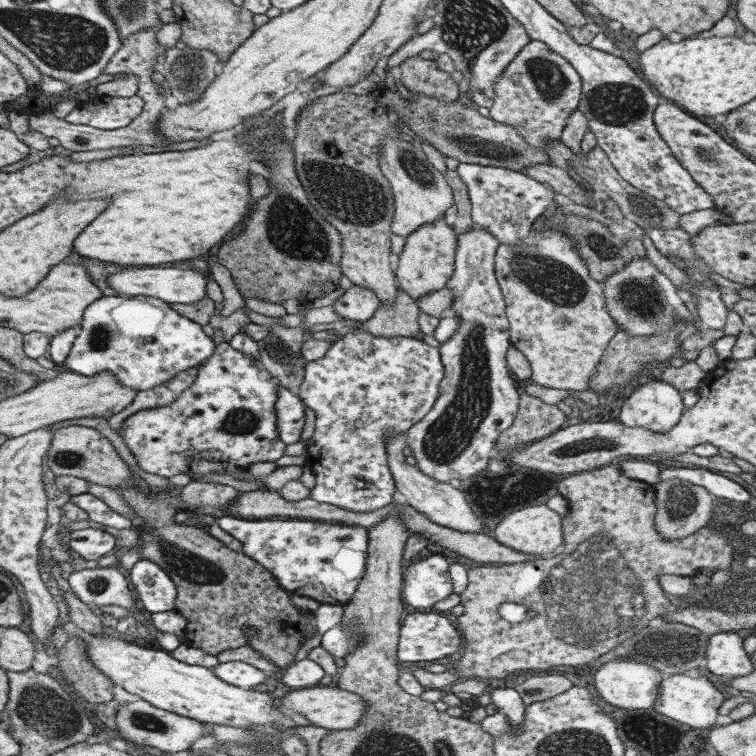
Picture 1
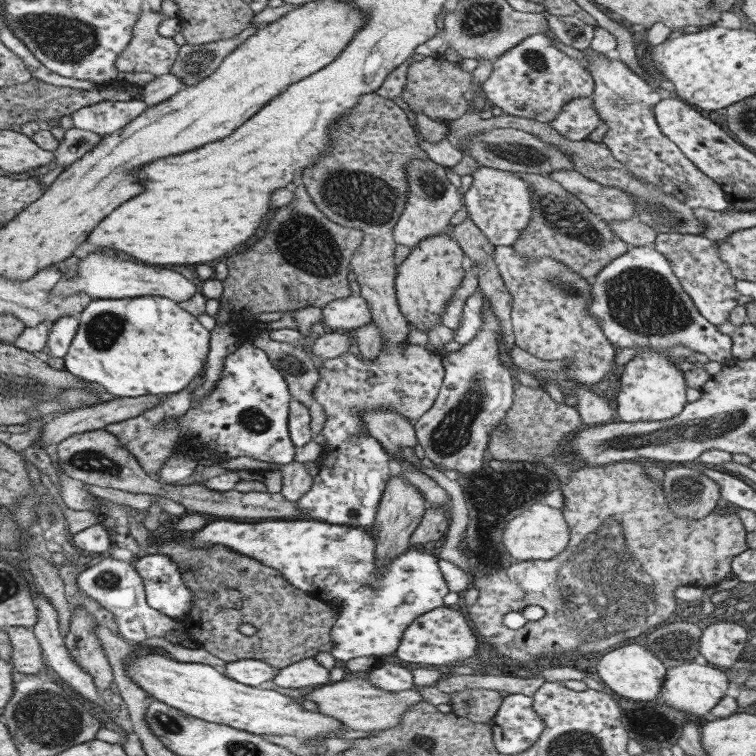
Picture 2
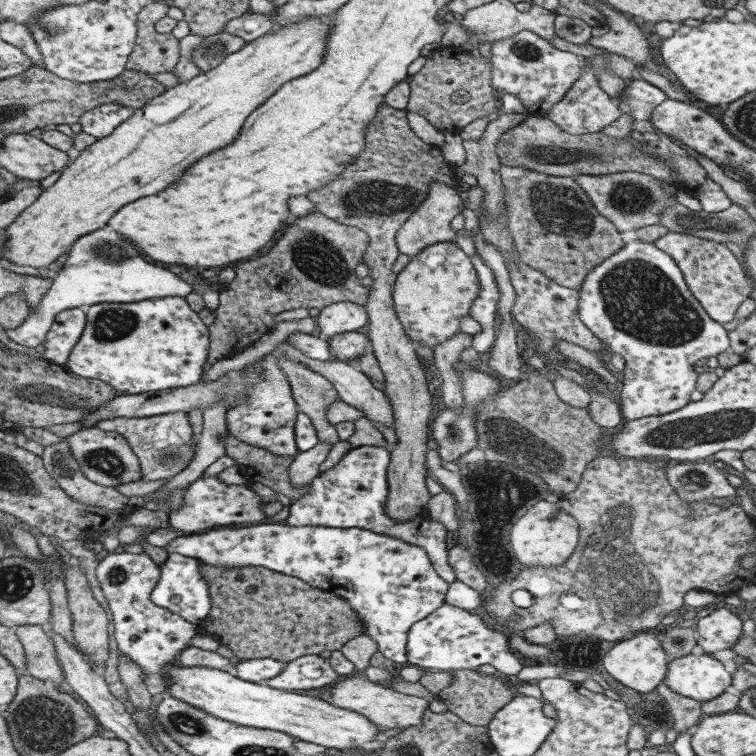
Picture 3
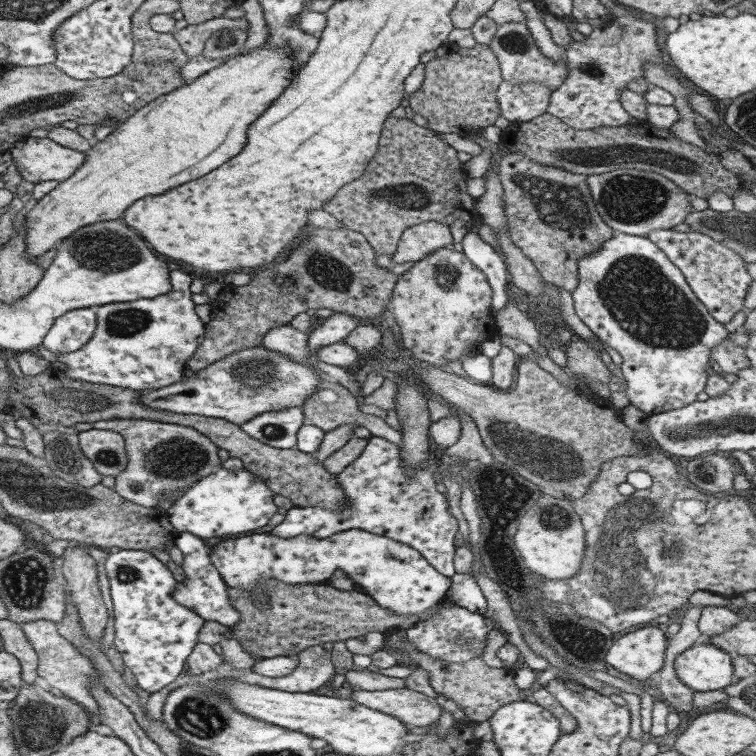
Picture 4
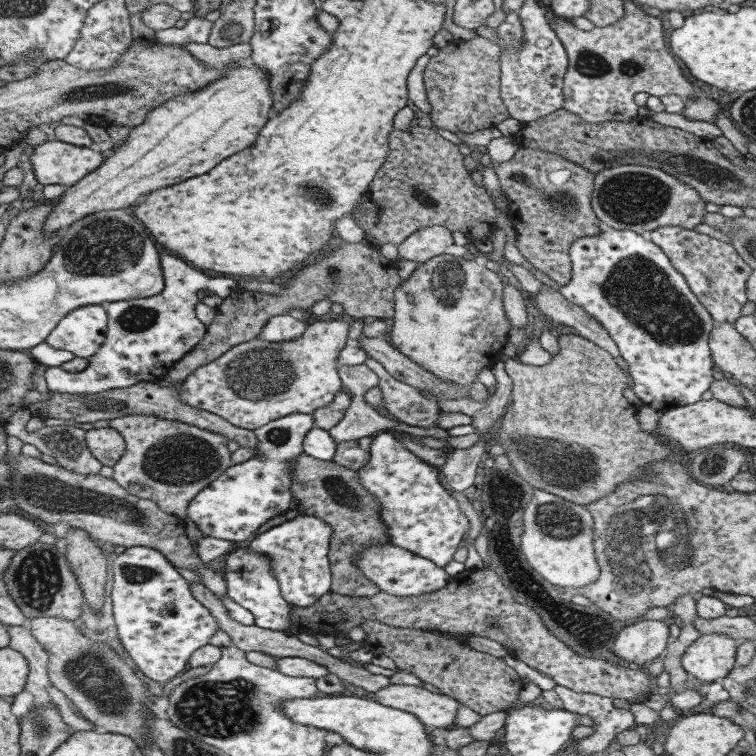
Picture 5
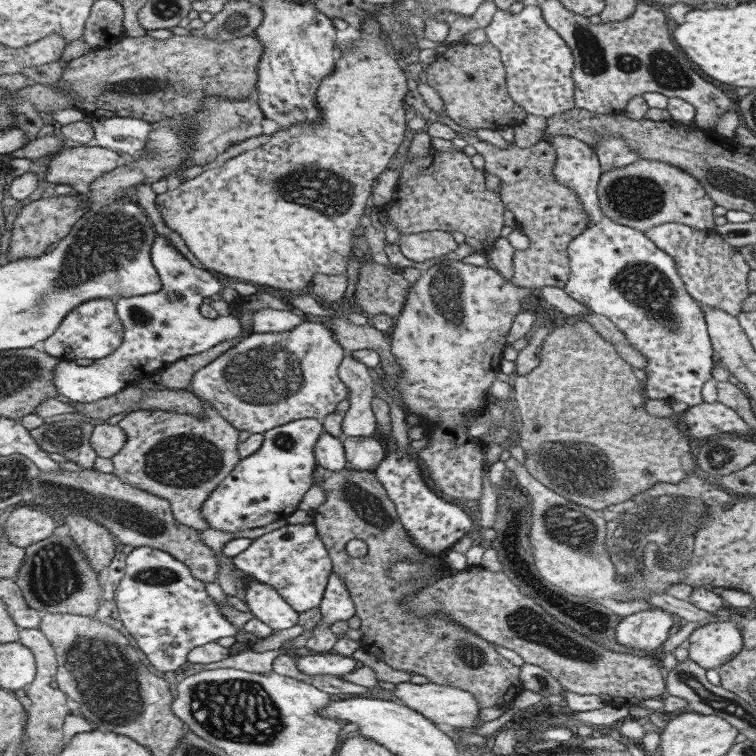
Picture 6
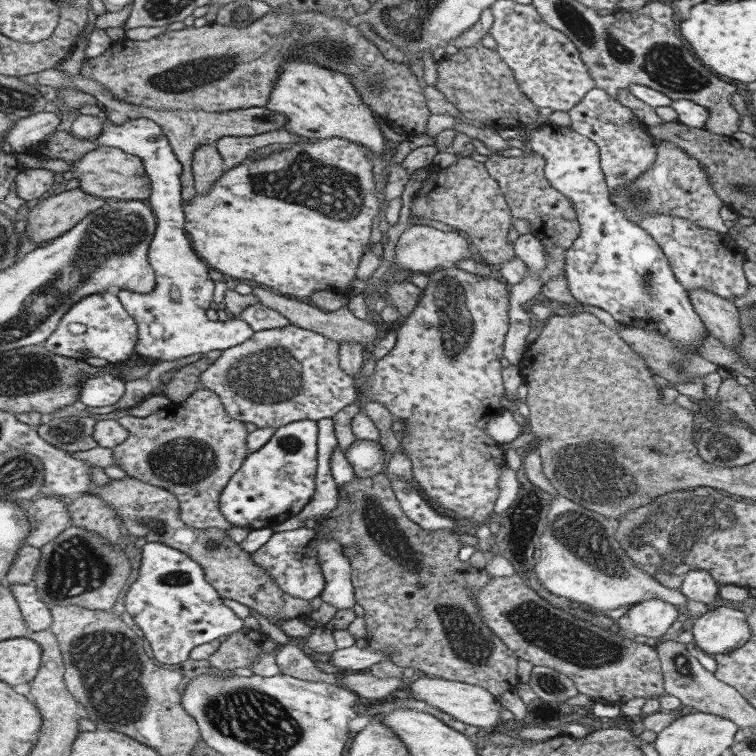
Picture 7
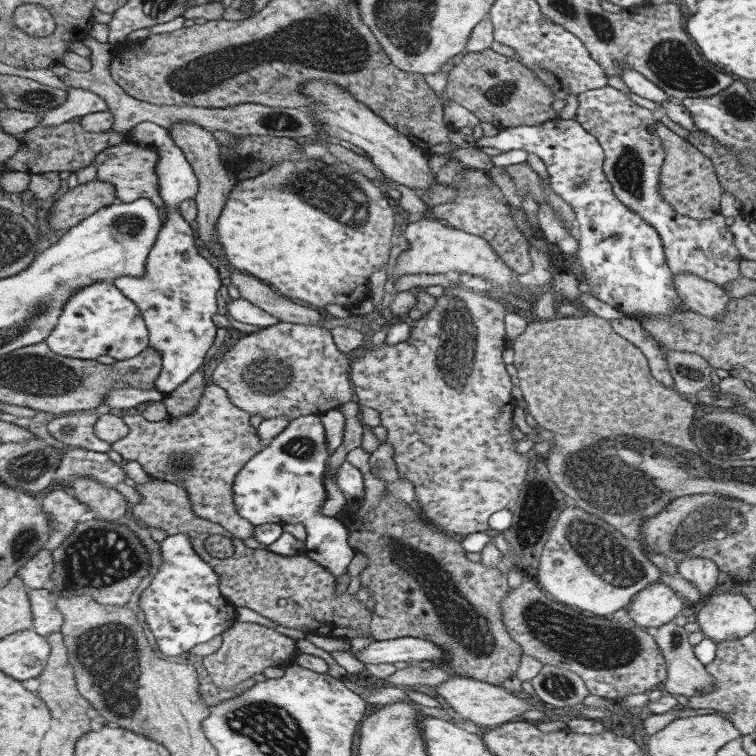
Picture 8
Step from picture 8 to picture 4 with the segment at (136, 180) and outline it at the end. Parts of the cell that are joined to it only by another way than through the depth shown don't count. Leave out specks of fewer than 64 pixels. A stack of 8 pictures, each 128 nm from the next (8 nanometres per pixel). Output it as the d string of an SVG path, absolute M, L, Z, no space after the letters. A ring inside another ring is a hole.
M27 135L8 151L19 175L33 184L67 180L85 160L85 153L65 148L47 137Z

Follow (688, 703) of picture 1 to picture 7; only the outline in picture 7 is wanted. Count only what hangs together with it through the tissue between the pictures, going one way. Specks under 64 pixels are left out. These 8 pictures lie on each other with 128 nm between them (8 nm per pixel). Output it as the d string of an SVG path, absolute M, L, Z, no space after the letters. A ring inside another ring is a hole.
M727 606L701 614L688 626L695 648L709 656L739 648L751 635L747 618L744 611Z

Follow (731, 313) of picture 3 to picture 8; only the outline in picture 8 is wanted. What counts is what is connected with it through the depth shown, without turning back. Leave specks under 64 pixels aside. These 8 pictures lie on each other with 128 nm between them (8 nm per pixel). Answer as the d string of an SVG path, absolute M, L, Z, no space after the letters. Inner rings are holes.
M608 84L593 90L585 90L577 94L575 121L593 135L603 151L603 174L611 185L613 195L619 203L635 212L644 222L647 222L659 236L666 266L672 274L693 274L715 285L726 288L731 282L740 278L738 272L740 261L737 249L733 245L731 232L725 225L725 217L715 214L706 220L694 220L676 214L672 207L661 197L659 192L659 170L664 154L661 141L654 130L655 119L647 108L638 106L626 94Z

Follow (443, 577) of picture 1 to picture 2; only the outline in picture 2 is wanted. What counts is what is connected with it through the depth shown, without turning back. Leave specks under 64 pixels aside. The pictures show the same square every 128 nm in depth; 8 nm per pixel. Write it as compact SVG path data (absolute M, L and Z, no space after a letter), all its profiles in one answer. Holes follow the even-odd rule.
M220 518L211 520L197 531L186 533L182 541L186 545L205 548L225 546L255 559L263 566L278 570L287 583L296 589L303 590L319 600L329 603L339 609L337 620L331 626L330 635L333 646L329 654L342 663L357 656L373 655L377 657L391 656L397 650L403 630L409 622L419 618L442 605L443 597L448 593L446 582L437 566L437 560L424 551L405 549L398 558L394 558L388 568L375 570L375 540L366 529L360 527L339 526L317 522L315 520L298 518L266 518L265 520L244 521Z

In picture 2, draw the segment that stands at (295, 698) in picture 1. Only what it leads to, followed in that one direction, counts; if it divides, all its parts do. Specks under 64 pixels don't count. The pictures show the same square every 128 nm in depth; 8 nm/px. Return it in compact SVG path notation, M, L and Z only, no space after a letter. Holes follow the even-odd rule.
M364 676L347 677L340 682L322 685L317 690L302 693L300 699L314 701L320 714L335 718L342 723L343 728L363 731L397 728L402 722L402 715L421 701L416 687L399 692L387 692L368 683Z

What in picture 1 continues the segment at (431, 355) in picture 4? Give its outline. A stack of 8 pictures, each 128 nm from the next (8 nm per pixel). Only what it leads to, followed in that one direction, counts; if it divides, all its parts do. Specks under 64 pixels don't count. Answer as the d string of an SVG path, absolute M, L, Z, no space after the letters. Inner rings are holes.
M445 219L421 226L409 234L402 251L394 258L396 286L399 286L413 301L419 300L429 292L445 288L445 284L453 275L456 240L451 224Z

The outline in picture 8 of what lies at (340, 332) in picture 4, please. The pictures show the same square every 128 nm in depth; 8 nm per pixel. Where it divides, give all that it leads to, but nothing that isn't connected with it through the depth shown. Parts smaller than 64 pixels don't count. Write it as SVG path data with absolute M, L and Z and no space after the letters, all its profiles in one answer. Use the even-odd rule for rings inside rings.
M279 321L273 326L232 340L229 347L222 358L211 365L205 377L206 383L221 387L229 401L238 409L247 411L249 416L257 414L263 419L269 419L285 415L291 420L325 413L354 399L348 378L348 358L336 350L329 330L322 327Z

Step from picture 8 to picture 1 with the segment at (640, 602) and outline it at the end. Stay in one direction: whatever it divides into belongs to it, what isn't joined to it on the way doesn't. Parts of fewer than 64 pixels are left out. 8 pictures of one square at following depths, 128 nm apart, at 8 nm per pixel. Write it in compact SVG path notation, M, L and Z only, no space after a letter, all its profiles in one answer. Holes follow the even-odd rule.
M615 657L599 665L594 669L592 678L595 692L599 698L613 707L629 710L650 709L655 704L662 682L661 671L629 657Z

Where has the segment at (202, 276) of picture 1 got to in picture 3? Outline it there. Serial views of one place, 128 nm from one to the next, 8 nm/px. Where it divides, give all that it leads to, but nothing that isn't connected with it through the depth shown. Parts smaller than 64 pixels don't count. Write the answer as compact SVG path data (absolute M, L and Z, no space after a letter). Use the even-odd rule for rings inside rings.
M101 228L79 236L67 251L67 260L54 275L35 308L27 313L20 326L9 328L5 336L15 344L40 349L55 315L75 307L87 308L101 302L135 303L156 301L170 296L184 297L191 292L191 284L171 274L167 269L145 262L141 252L123 236L109 228Z

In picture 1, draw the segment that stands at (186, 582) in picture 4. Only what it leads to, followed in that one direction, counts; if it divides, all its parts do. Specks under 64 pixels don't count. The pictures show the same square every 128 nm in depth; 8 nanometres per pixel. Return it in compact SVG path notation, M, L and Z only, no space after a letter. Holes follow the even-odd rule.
M140 558L125 574L144 610L153 613L175 609L175 585L159 565Z

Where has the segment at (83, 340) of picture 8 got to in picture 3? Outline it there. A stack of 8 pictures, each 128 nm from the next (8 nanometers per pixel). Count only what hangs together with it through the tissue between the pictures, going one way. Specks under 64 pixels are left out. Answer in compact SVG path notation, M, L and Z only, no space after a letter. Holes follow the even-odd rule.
M85 308L62 310L55 315L40 347L43 359L63 365L85 329Z

